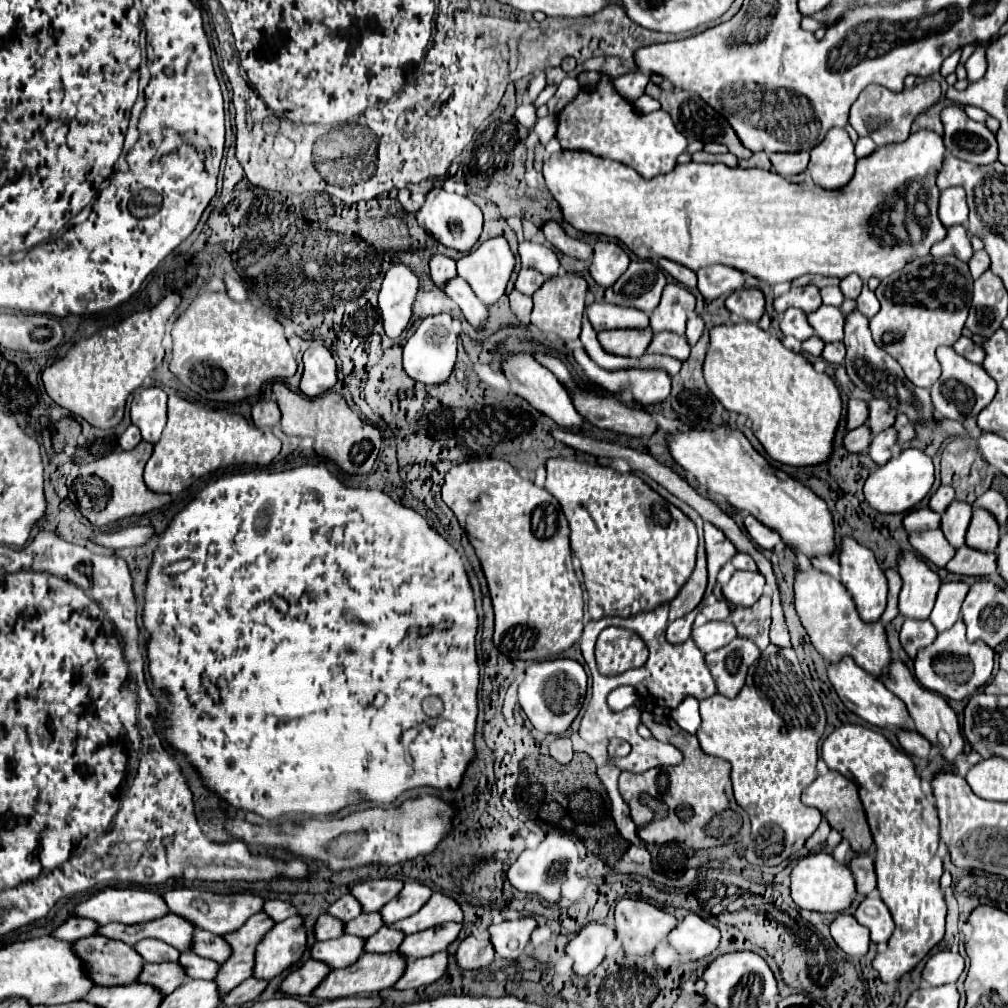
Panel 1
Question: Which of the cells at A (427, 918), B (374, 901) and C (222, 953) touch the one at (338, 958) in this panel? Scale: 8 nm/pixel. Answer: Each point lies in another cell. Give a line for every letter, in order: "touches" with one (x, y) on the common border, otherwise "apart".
A: apart
B: apart
C: apart

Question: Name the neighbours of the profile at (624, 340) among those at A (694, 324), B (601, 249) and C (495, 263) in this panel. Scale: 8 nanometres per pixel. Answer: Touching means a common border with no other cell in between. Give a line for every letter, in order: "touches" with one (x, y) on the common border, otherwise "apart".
A: apart
B: apart
C: apart

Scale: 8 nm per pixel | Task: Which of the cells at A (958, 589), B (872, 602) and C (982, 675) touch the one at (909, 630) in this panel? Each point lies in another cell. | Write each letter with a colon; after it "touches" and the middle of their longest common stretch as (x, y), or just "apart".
A: touches (932, 625)
B: apart
C: touches (926, 647)

